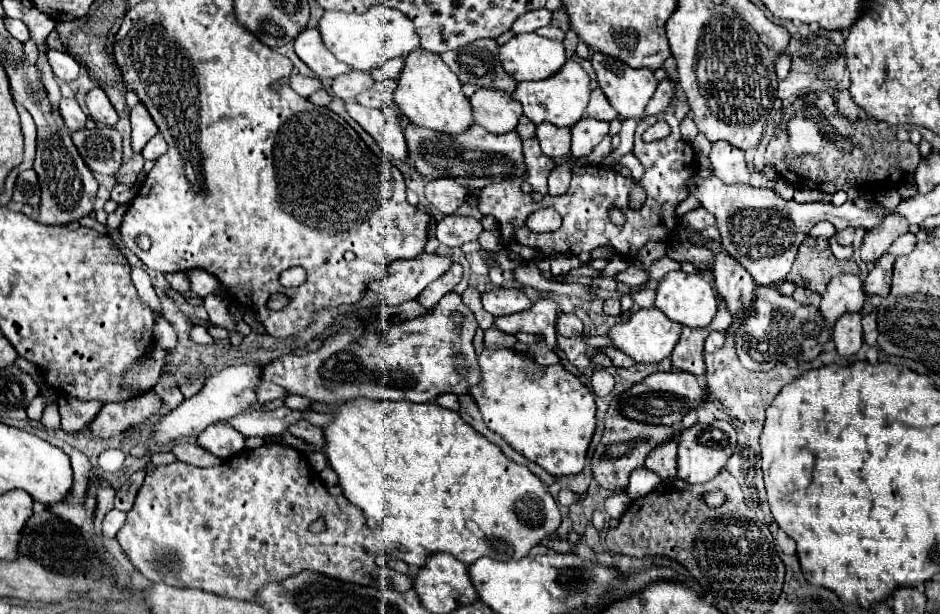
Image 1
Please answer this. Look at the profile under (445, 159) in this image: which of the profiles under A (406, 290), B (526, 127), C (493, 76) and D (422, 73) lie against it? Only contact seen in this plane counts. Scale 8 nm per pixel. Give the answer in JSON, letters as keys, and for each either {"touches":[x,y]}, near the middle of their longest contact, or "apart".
{"A":"apart","B":{"touches":[517,134]},"C":"apart","D":{"touches":[438,131]}}

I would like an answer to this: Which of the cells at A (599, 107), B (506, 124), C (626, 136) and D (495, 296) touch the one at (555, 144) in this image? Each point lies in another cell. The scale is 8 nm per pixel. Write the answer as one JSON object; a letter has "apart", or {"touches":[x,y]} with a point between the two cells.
{"A":"apart","B":"apart","C":"apart","D":"apart"}

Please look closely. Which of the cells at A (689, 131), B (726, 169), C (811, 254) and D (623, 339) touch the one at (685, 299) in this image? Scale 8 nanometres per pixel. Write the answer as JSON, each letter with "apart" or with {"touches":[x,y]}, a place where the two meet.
{"A":"apart","B":"apart","C":"apart","D":{"touches":[668,316]}}

